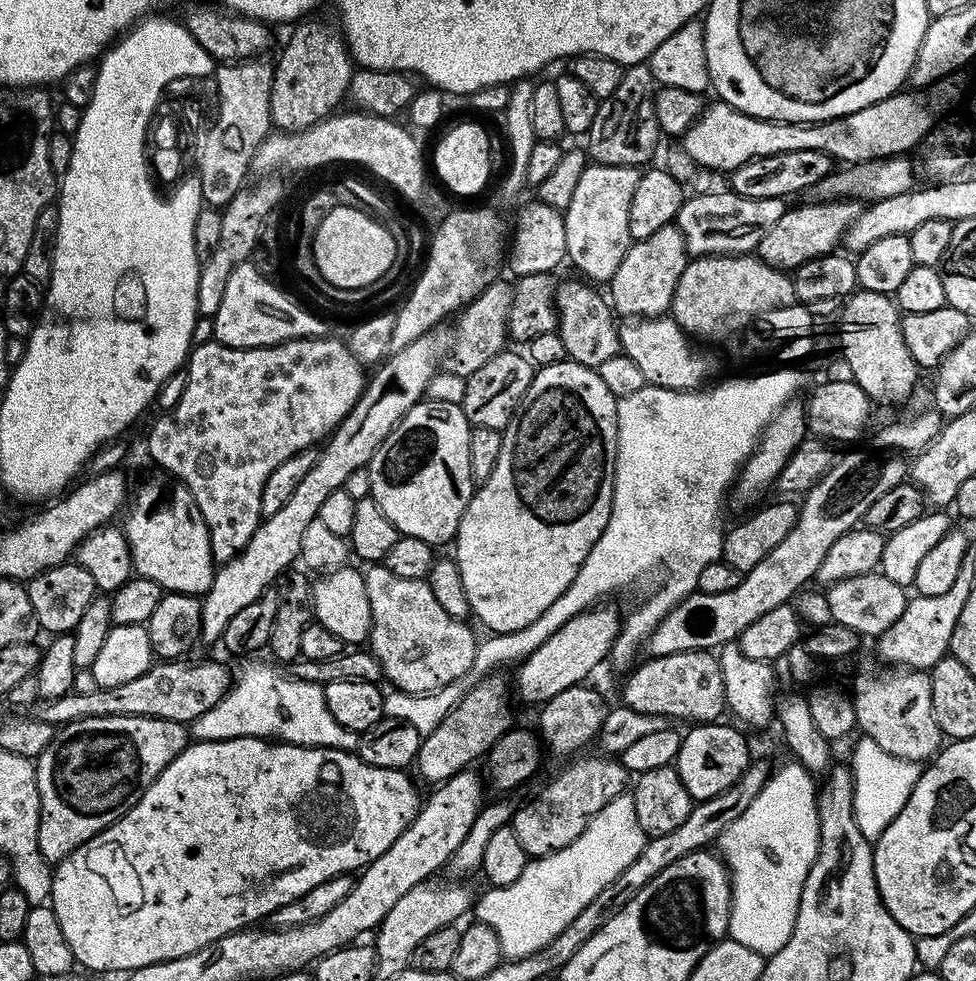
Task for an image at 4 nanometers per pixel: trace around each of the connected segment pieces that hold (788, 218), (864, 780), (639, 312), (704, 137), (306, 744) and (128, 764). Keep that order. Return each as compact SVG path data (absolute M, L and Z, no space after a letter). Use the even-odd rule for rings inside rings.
M822 200L807 202L797 208L785 207L782 218L774 222L774 230L762 238L758 255L770 266L781 270L795 270L810 258L826 256L837 251L844 239L844 231L858 218L861 205L854 200Z
M861 735L852 754L850 767L852 780L855 782L854 816L859 830L870 842L874 842L898 818L902 806L906 806L906 798L914 790L922 771L921 765L915 760L894 758L894 754L886 754L878 742L869 736Z
M674 224L661 228L646 239L633 241L626 257L608 282L608 296L613 311L620 316L630 314L647 319L665 315L671 309L674 290L689 259L684 236Z
M945 78L923 90L901 90L862 110L854 110L854 114L820 120L817 124L763 120L723 102L709 103L683 133L682 147L690 158L694 158L697 169L725 174L738 170L738 166L746 166L751 160L770 154L786 154L790 150L818 150L845 165L902 156L911 153L911 148L915 149L923 141L943 117L940 115L959 98L960 88L954 81Z
M271 663L268 664L252 664L238 676L218 706L192 721L191 735L200 742L255 736L286 744L301 744L304 748L337 748L351 753L359 749L361 733L342 726L342 722L330 714L324 685L293 680L291 675L284 673L283 676L271 668Z
M95 716L71 720L63 725L44 748L44 753L34 761L40 795L37 849L49 864L59 864L91 836L96 836L123 818L142 798L144 791L159 778L162 770L166 770L168 763L189 743L190 732L185 725L153 716Z

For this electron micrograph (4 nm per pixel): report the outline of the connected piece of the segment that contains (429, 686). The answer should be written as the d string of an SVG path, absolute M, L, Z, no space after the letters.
M383 566L369 568L364 581L372 611L370 651L382 666L384 680L392 683L393 689L417 694L437 692L447 684L463 681L463 676L472 672L478 643L469 625L442 610L427 579L398 578Z

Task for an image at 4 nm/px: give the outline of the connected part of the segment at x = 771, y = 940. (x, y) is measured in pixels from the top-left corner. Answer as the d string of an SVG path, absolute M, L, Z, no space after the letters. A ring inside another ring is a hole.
M795 762L782 765L777 772L775 769L762 786L758 798L754 798L754 802L750 802L750 806L746 806L745 812L735 822L730 822L730 826L726 826L726 830L722 830L722 834L718 838L718 855L728 865L728 871L732 877L732 909L728 923L728 936L742 942L742 946L750 946L750 950L754 950L766 958L774 955L778 950L782 950L782 946L786 946L786 942L794 930L794 922L800 909L800 895L802 894L802 886L806 882L806 874L810 874L810 866L818 854L818 846L820 845L820 819L816 809L818 788L815 783L812 785L812 780L814 780L813 773L807 772L801 764Z

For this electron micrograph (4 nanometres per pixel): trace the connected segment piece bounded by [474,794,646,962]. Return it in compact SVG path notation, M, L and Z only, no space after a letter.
M631 794L614 798L614 802L606 802L606 806L590 818L586 830L582 830L570 846L549 856L529 859L526 870L522 870L521 876L510 882L510 886L489 887L488 892L481 896L479 893L474 904L475 919L498 934L501 957L512 962L526 958L554 942L554 938L558 938L558 934L562 934L562 930L566 930L566 926L570 926L570 922L574 922L574 918L578 918L578 914L582 914L582 910L586 910L586 906L590 906L590 902L594 902L594 898L598 898L598 894L602 894L602 890L606 890L606 886L610 886L610 882L614 882L614 878L638 858L638 854L642 854L645 843L642 826L638 826L638 814L634 814L634 798Z

